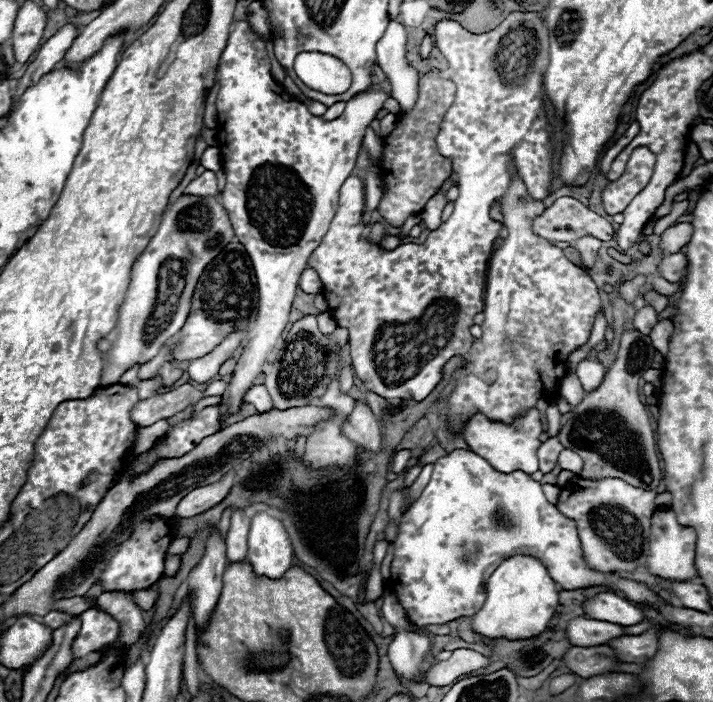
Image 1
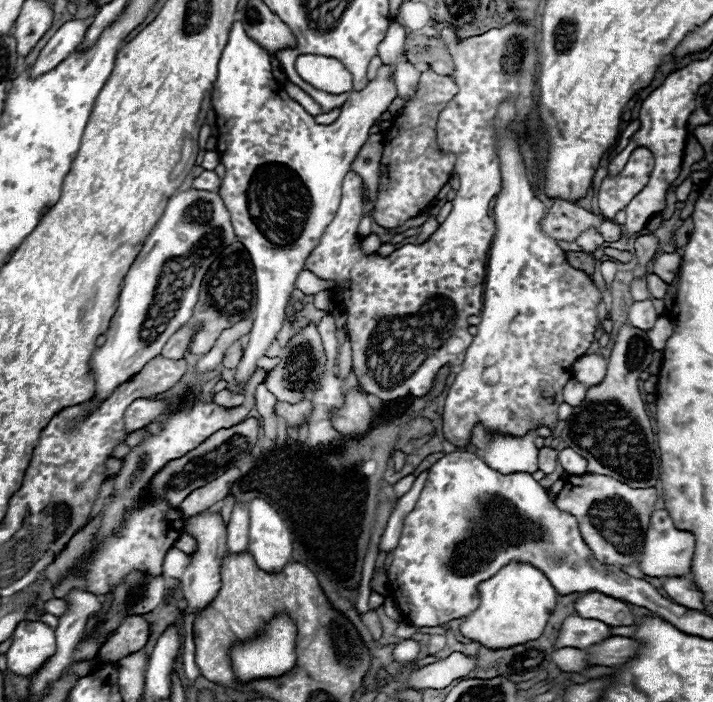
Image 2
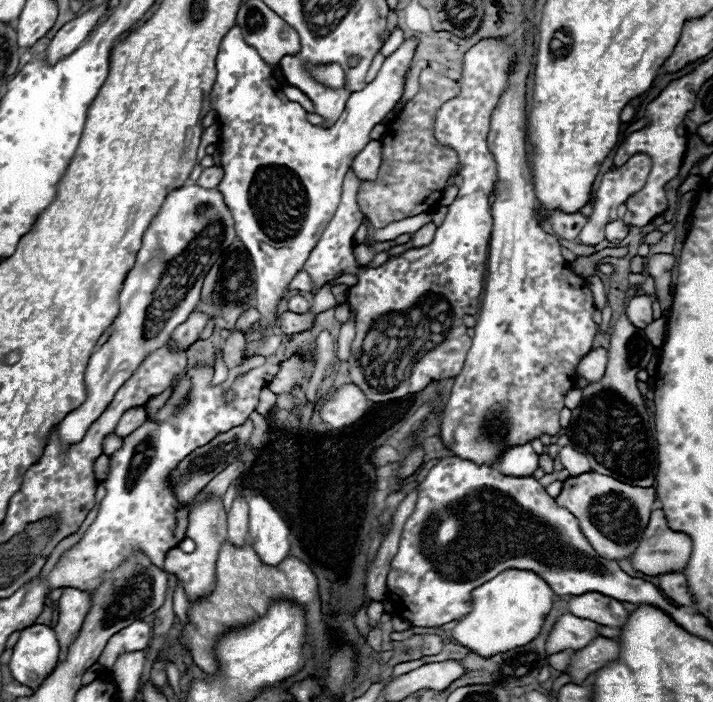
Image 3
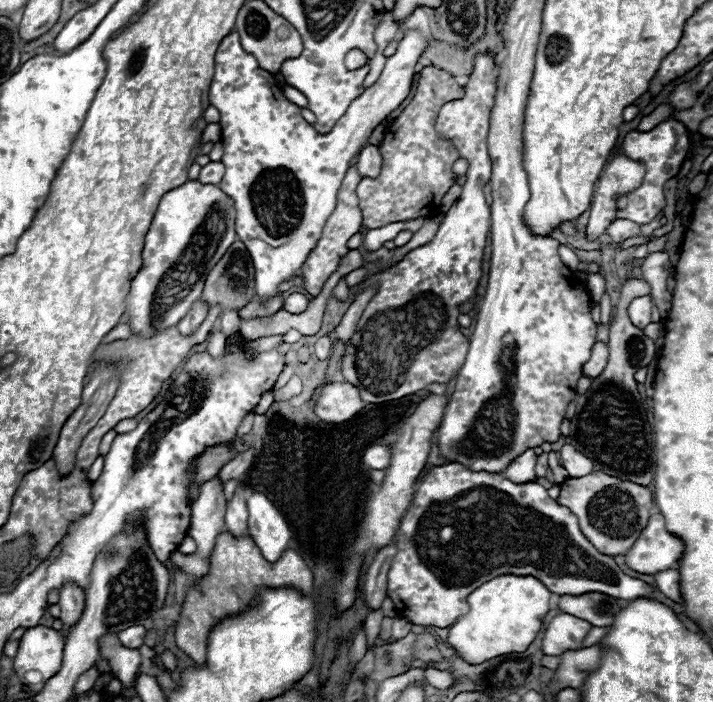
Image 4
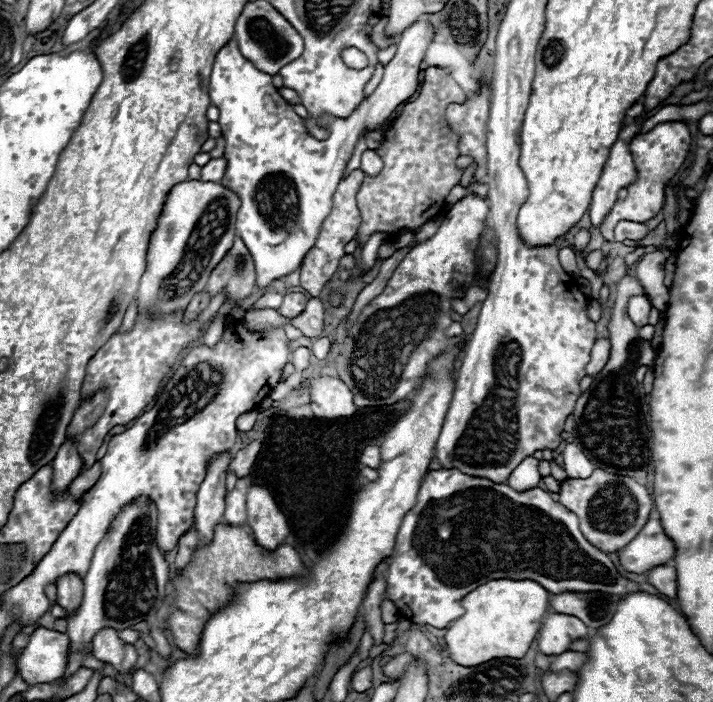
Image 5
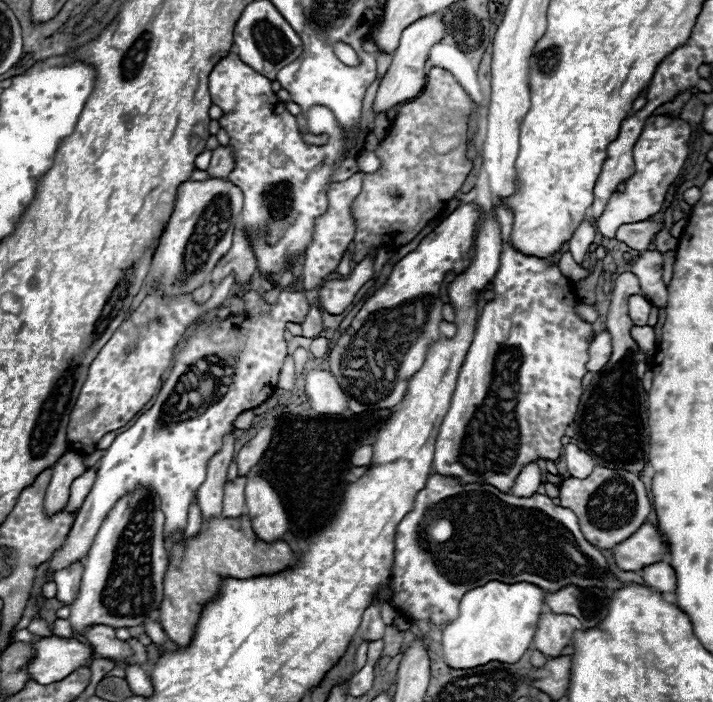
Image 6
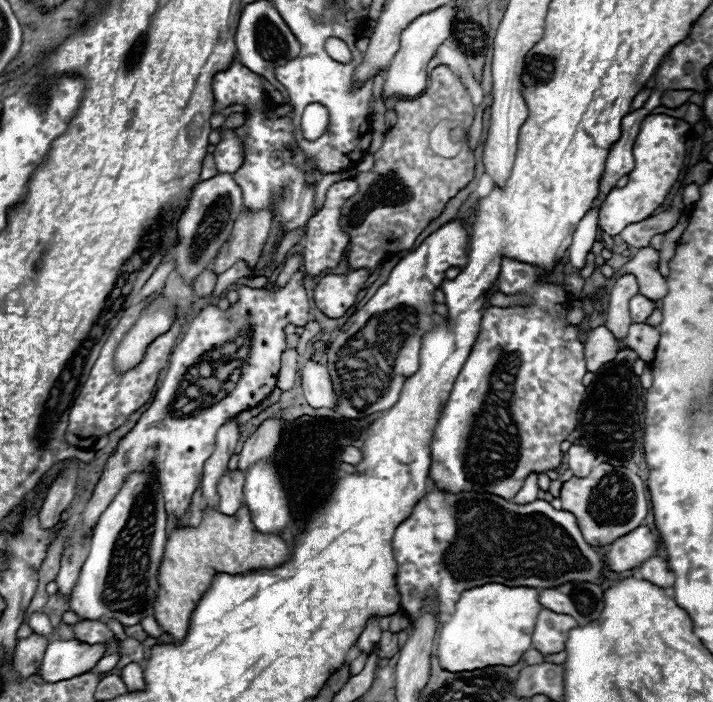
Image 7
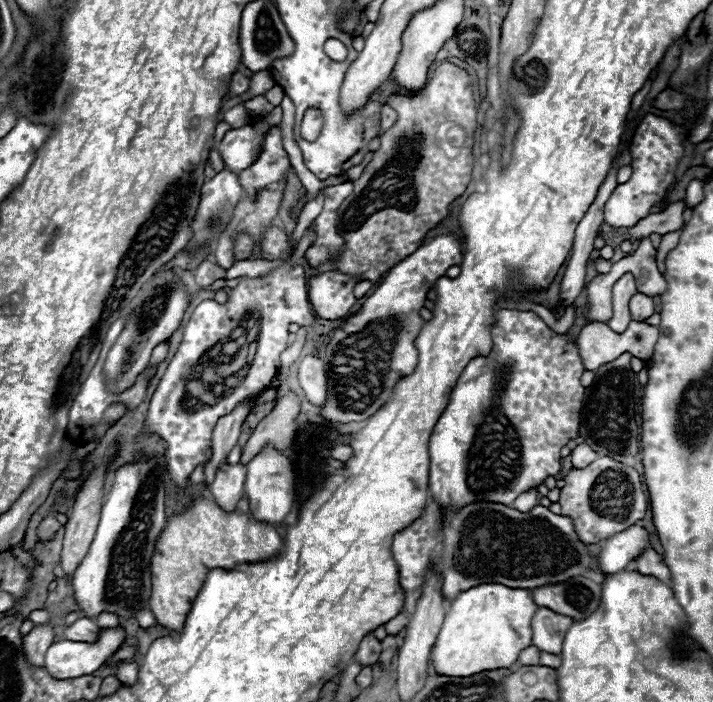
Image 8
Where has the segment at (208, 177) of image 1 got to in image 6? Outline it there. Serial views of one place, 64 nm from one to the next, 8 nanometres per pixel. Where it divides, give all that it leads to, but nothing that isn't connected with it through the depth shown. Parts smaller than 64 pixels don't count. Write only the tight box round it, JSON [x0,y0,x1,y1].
[208,146,234,178]

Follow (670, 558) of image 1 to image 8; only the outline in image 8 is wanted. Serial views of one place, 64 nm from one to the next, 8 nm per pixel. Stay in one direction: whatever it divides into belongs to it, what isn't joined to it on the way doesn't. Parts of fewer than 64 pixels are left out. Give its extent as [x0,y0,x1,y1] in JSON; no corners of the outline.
[598,526,648,574]

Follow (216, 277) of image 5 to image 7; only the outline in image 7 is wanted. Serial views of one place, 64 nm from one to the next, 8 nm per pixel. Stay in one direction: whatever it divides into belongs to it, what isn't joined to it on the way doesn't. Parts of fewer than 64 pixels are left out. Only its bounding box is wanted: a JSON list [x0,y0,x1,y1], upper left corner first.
[214,210,274,274]

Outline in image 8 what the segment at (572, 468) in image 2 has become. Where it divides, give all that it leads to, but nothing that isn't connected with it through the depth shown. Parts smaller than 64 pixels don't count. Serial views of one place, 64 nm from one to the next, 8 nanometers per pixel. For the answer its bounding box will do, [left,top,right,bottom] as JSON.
[570,444,598,468]

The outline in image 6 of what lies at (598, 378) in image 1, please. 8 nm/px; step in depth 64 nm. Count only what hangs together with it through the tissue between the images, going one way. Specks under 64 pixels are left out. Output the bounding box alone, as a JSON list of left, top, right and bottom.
[586,330,612,372]

